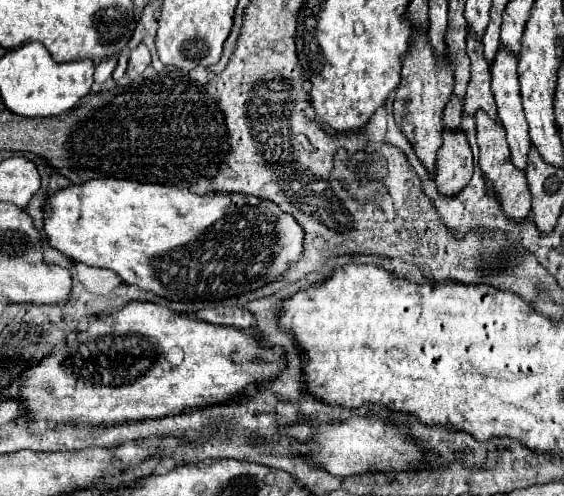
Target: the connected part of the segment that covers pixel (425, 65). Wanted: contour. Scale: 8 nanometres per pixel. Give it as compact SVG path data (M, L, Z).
M414 34L408 56L404 58L402 82L396 90L392 110L394 110L394 120L400 128L400 132L406 134L408 142L414 146L418 160L424 164L424 168L432 176L436 172L436 154L442 146L442 132L444 132L442 112L444 112L446 102L452 96L452 90L454 90L454 78L452 78L452 70L450 70L450 62L448 60L440 62L434 56L434 50L428 44L428 34L422 34L422 38L418 38L418 34Z

